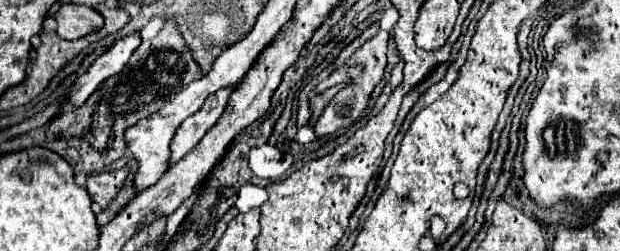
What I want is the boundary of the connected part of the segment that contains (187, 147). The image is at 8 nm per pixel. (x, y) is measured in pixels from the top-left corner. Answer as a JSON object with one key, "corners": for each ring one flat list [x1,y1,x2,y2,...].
{"corners":[[222,88,220,92,214,92,206,98,204,106,196,114,180,124,180,130,176,130,170,144,170,164,176,164,180,158,184,158,198,144,198,140,216,124,226,108,230,92,232,88]]}

